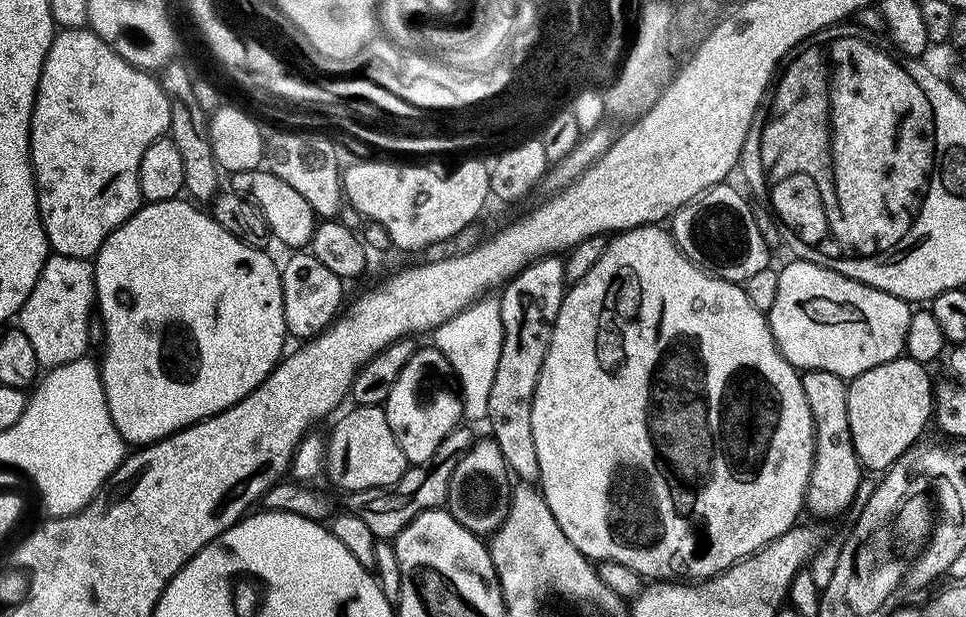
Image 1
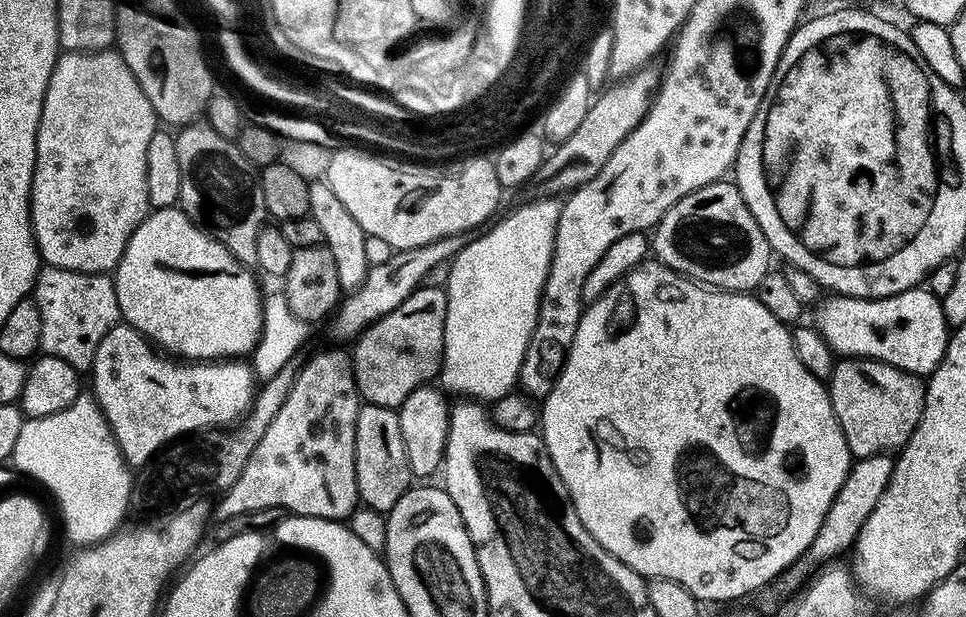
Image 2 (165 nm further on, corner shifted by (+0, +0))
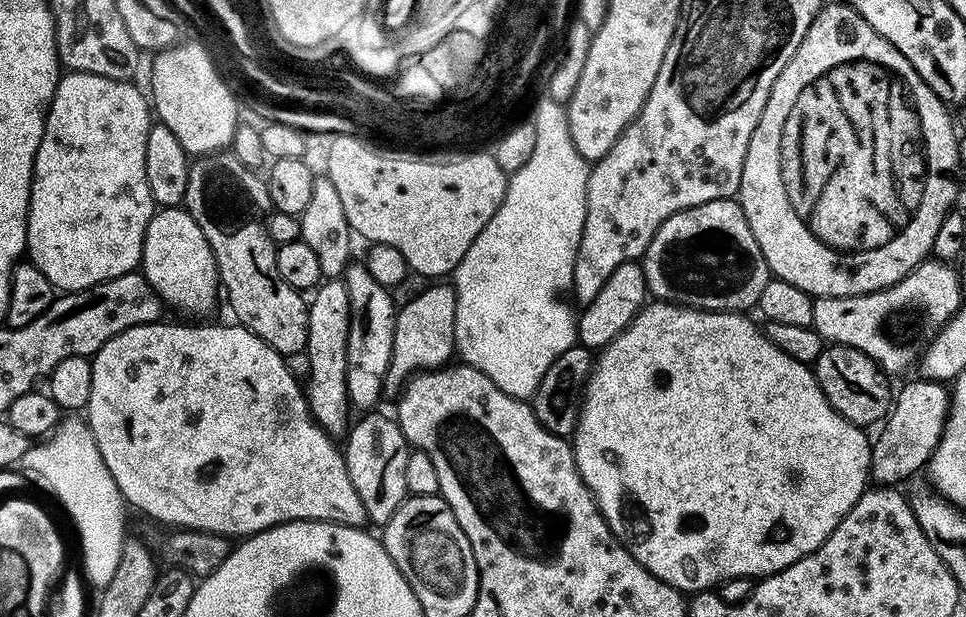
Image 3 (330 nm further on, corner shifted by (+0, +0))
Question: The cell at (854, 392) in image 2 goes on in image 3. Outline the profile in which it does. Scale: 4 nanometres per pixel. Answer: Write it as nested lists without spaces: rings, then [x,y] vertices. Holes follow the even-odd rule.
[[[833,344],[825,347],[822,354],[818,354],[814,365],[816,381],[822,394],[828,400],[828,405],[844,420],[857,426],[879,425],[892,410],[894,401],[894,388],[888,385],[889,377],[874,363],[862,350],[854,350],[845,344]]]

